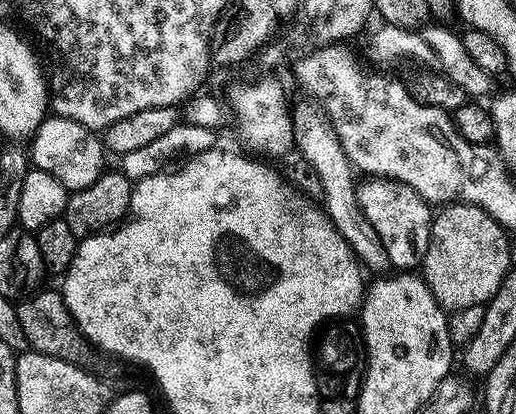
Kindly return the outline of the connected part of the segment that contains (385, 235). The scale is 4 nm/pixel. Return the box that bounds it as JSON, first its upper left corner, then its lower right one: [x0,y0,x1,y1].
[357,178,431,270]

